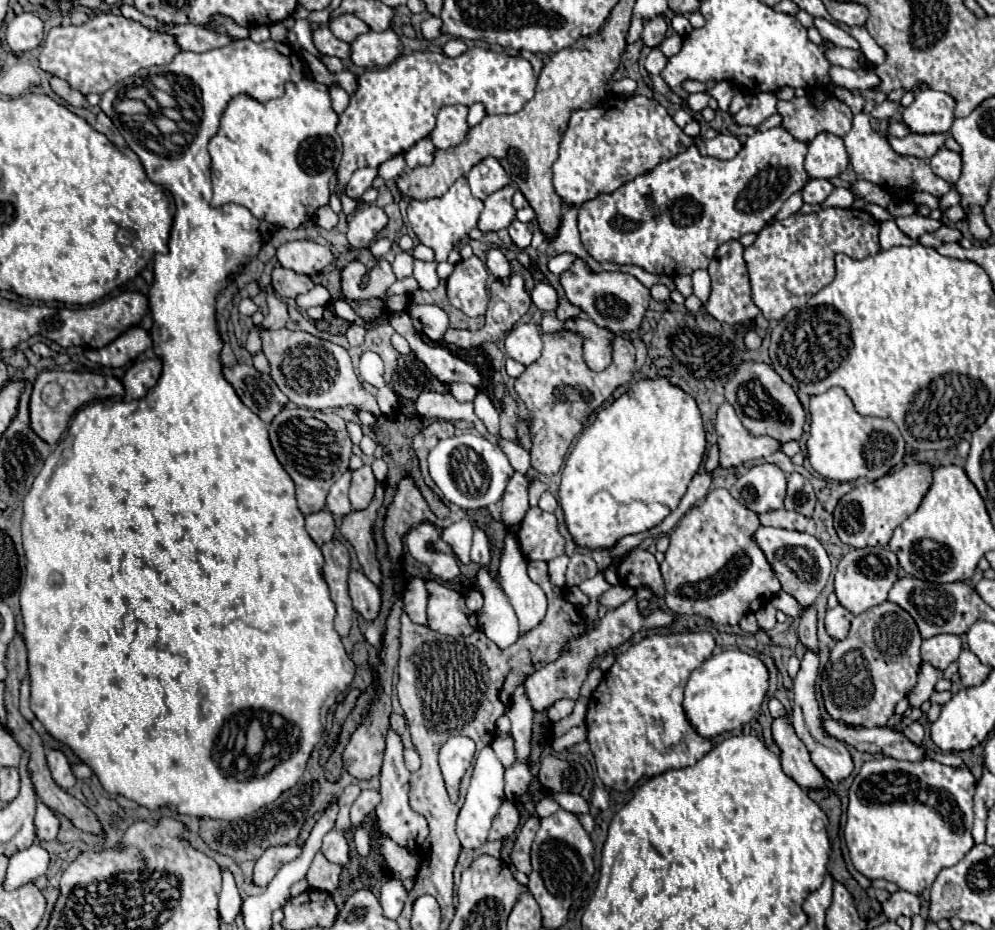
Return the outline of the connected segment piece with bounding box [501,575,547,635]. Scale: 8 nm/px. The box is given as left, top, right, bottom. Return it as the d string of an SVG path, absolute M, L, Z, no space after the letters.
M517 575L517 581L501 581L501 587L519 617L521 635L527 635L545 619L547 597L543 589L529 575Z

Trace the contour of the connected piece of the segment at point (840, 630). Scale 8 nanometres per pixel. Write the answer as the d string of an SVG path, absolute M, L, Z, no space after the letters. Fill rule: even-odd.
M837 605L833 609L827 609L825 615L825 629L833 639L845 639L849 633L849 625L851 625L851 613Z

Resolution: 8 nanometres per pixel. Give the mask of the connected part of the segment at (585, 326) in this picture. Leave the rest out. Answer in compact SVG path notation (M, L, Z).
M584 312L579 317L565 321L565 329L583 337L583 359L589 369L603 371L611 365L615 339L611 331L595 325Z

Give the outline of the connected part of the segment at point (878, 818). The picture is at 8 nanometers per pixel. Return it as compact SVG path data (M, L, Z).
M891 757L867 761L861 767L859 775L853 779L853 785L849 789L845 843L847 843L847 849L849 849L849 855L851 855L851 861L853 861L855 869L861 871L867 879L885 879L885 881L895 883L903 891L909 891L913 895L921 895L923 889L929 889L933 885L933 881L943 871L943 867L957 865L971 851L971 847L975 845L973 835L971 835L971 829L973 829L973 793L975 793L975 785L977 785L977 781L975 781L975 777L973 777L973 773L969 769L947 767L947 765L941 765L941 763L931 761L931 759L923 759L923 761L915 761L915 763L911 763L911 761L897 761L897 759L891 759Z

